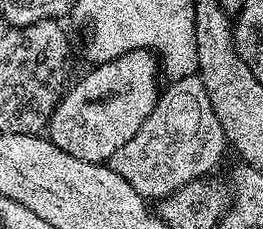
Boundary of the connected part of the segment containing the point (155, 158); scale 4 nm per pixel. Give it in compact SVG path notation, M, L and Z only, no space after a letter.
M194 74L171 80L161 90L155 109L142 121L142 129L112 155L110 165L118 177L134 185L142 198L159 201L182 189L191 179L211 176L224 151L224 130L214 113L214 105L210 105L210 93L206 93L199 74Z

